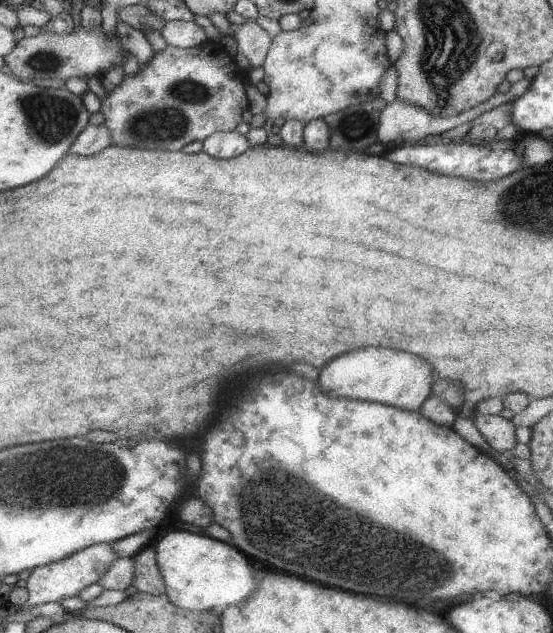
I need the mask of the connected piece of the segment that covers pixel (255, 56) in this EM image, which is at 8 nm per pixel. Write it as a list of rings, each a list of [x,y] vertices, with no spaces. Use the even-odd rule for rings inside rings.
[[[249,20],[234,27],[233,35],[237,40],[238,51],[247,57],[250,65],[263,66],[267,51],[271,46],[272,36],[259,26],[256,20]]]

